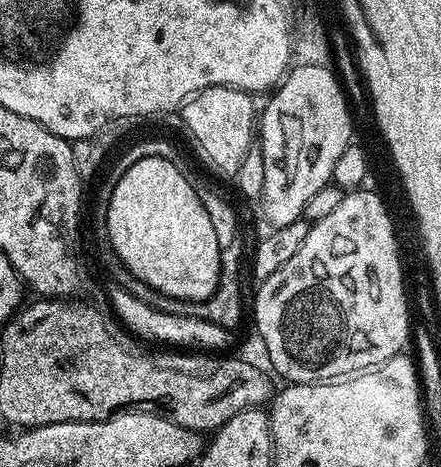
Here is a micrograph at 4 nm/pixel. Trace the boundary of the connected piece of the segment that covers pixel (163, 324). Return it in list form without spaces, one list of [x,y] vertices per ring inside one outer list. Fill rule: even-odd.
[[[113,282],[107,290],[108,307],[114,317],[135,337],[149,344],[158,344],[179,350],[198,350],[201,352],[225,352],[232,346],[235,338],[232,329],[219,325],[215,320],[207,321],[206,317],[188,316],[181,312],[171,314],[153,308],[125,287]]]

